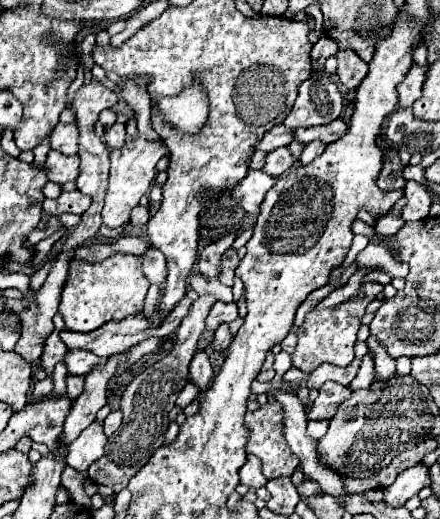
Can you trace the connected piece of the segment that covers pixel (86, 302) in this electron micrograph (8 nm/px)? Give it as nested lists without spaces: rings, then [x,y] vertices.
[[[114,255],[102,263],[88,263],[82,259],[72,259],[68,263],[68,279],[62,287],[58,313],[66,319],[68,331],[88,333],[96,327],[108,323],[110,319],[126,319],[128,315],[138,315],[146,297],[150,283],[140,271],[140,257],[136,255]]]

